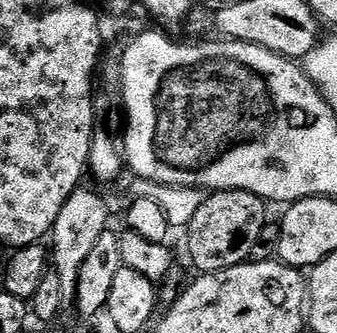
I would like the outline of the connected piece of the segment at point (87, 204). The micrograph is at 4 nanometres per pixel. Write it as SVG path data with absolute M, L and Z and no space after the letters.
M78 189L71 193L59 217L55 217L55 225L51 232L51 240L53 239L51 267L57 272L59 285L63 288L63 308L65 309L72 308L77 302L79 273L83 269L83 264L87 262L91 249L99 242L99 237L103 237L111 214L111 207L105 204L103 196L85 190Z

